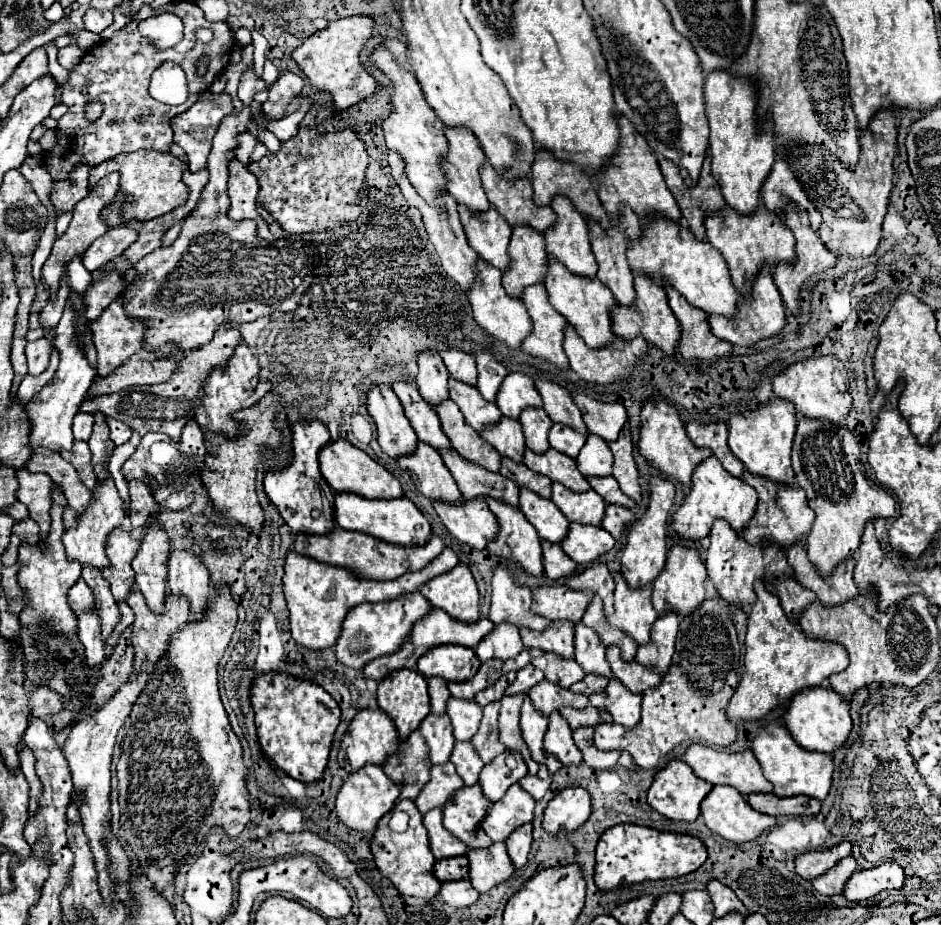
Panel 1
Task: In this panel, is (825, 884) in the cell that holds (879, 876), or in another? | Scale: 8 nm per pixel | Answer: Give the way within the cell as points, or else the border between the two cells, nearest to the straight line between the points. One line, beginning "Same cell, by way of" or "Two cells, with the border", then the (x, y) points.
Two cells, with the border (843, 894), (843, 890), (845, 889), (847, 882), (849, 881), (850, 875), (852, 873), (855, 873), (856, 871)

